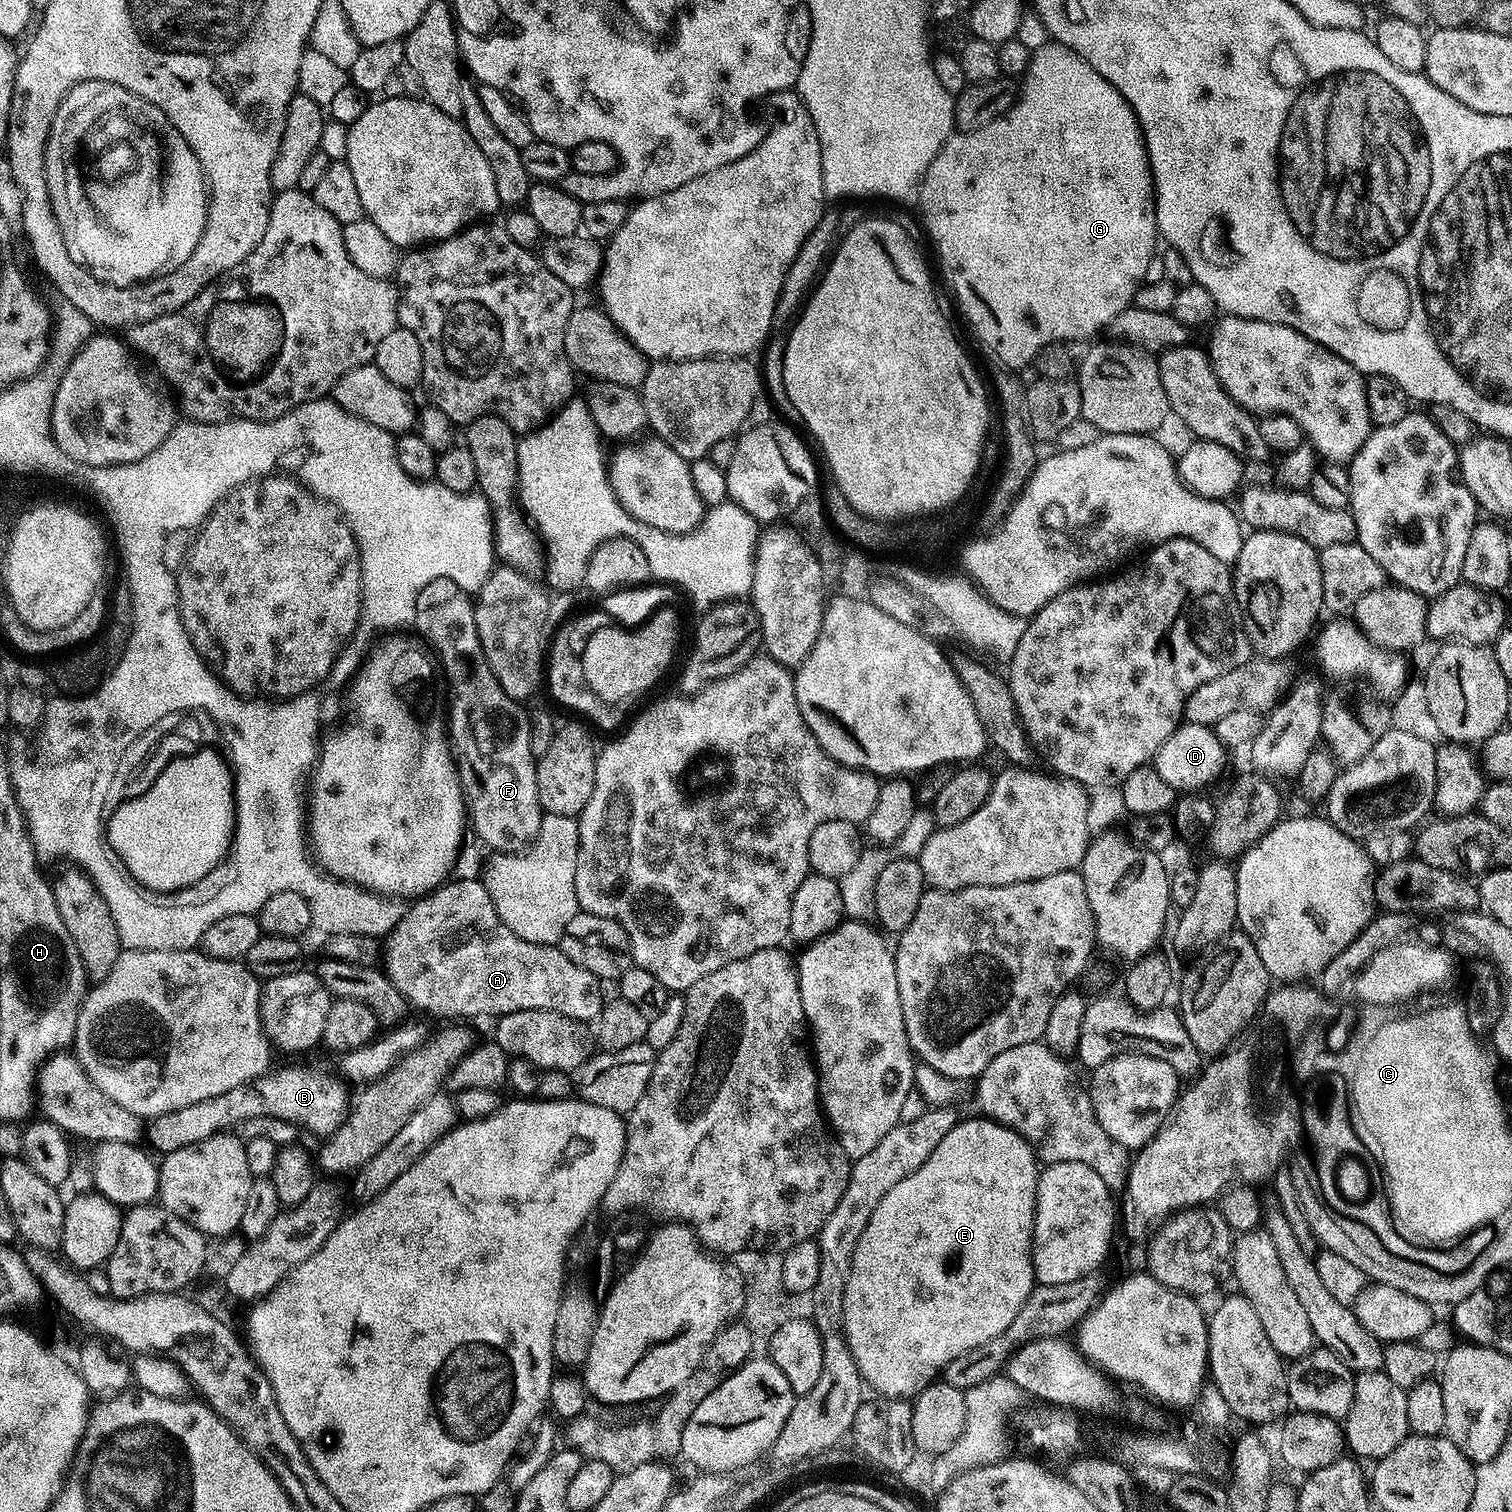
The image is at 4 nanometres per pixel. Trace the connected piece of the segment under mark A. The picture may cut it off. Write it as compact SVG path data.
M453 879L451 882L441 884L436 891L429 892L427 896L419 897L413 903L416 905L409 912L407 909L401 915L400 921L392 928L392 931L383 937L384 964L382 963L382 971L388 977L390 983L401 992L409 1005L413 1009L421 1008L422 1011L429 1012L432 1016L456 1016L452 1018L468 1018L464 1016L492 1016L491 1018L499 1018L511 1012L517 1012L518 1010L541 1008L542 1010L550 1010L563 1016L569 1016L575 1020L583 1020L585 1022L595 1021L596 1017L600 1015L600 1011L604 1009L606 1003L606 995L604 996L603 990L600 989L602 987L600 977L590 974L590 970L582 970L582 966L570 962L570 958L566 958L566 954L560 951L559 947L550 944L526 942L513 934L510 926L506 926L502 922L502 918L498 918L498 910L490 898L488 887L484 885L483 879L455 880Z

